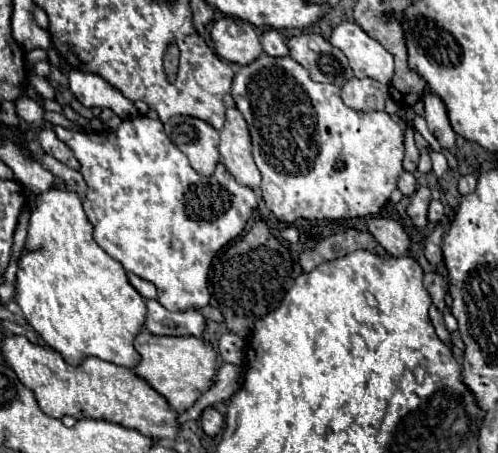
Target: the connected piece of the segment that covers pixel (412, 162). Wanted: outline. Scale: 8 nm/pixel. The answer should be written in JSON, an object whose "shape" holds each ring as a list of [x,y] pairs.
{"shape":[[[407,127],[405,133],[405,159],[403,159],[403,169],[409,173],[417,171],[417,161],[419,161],[419,151],[413,143],[413,131]]]}

